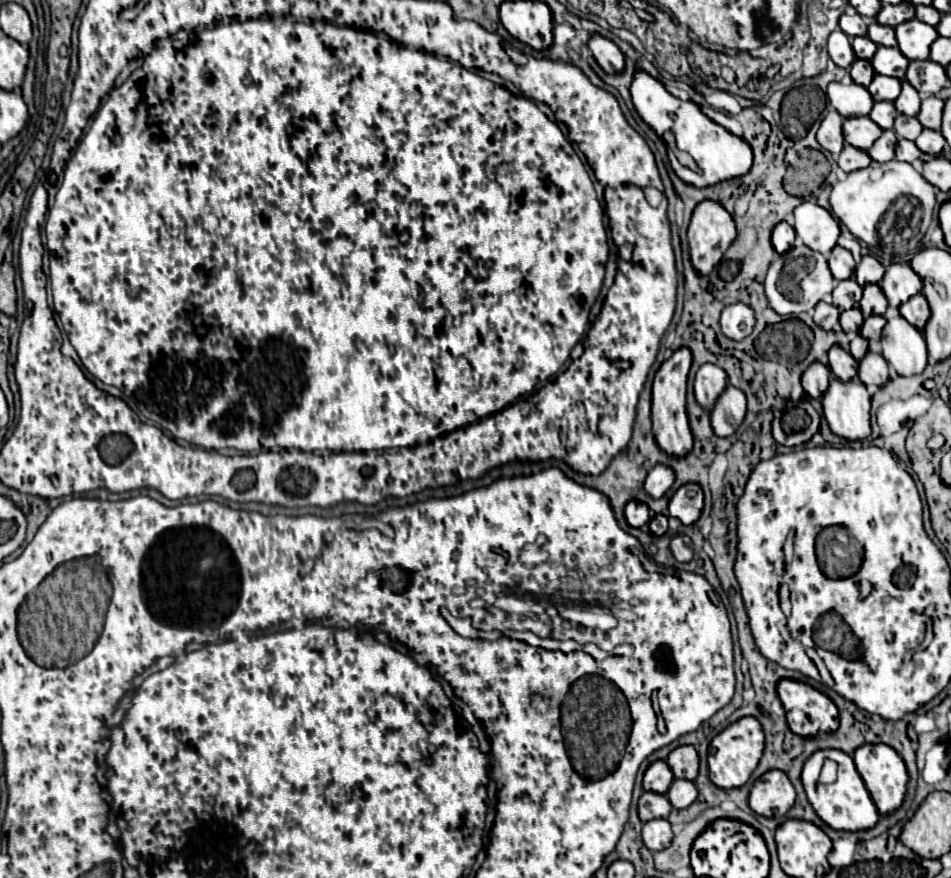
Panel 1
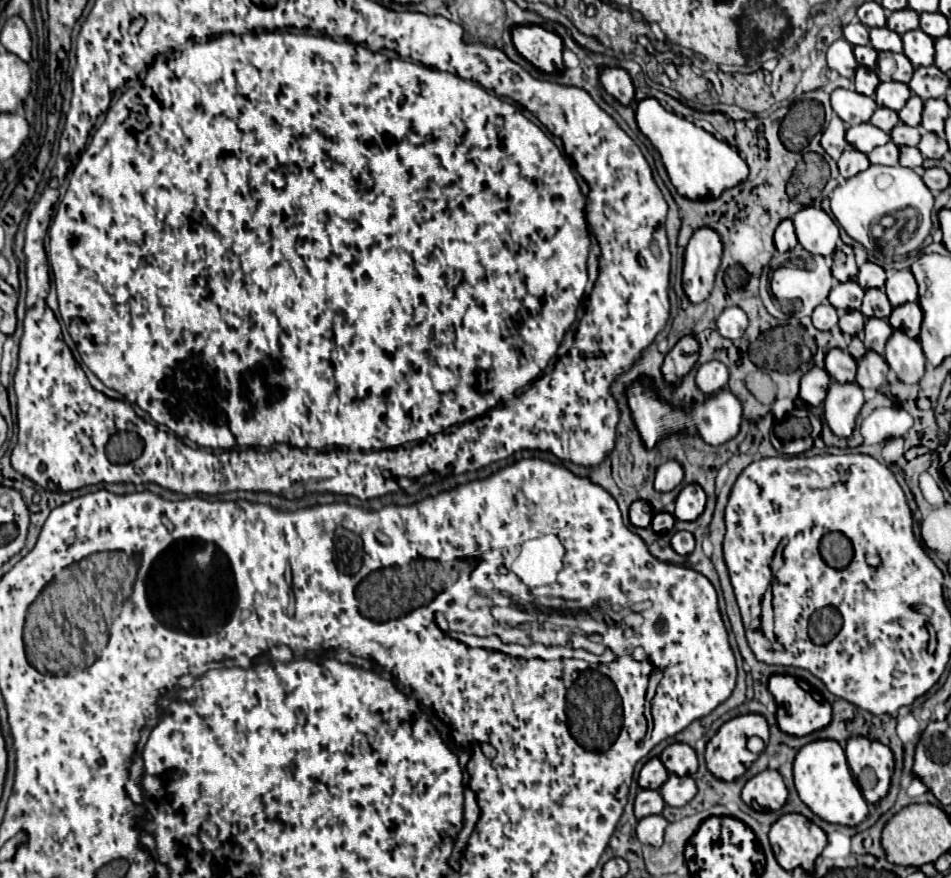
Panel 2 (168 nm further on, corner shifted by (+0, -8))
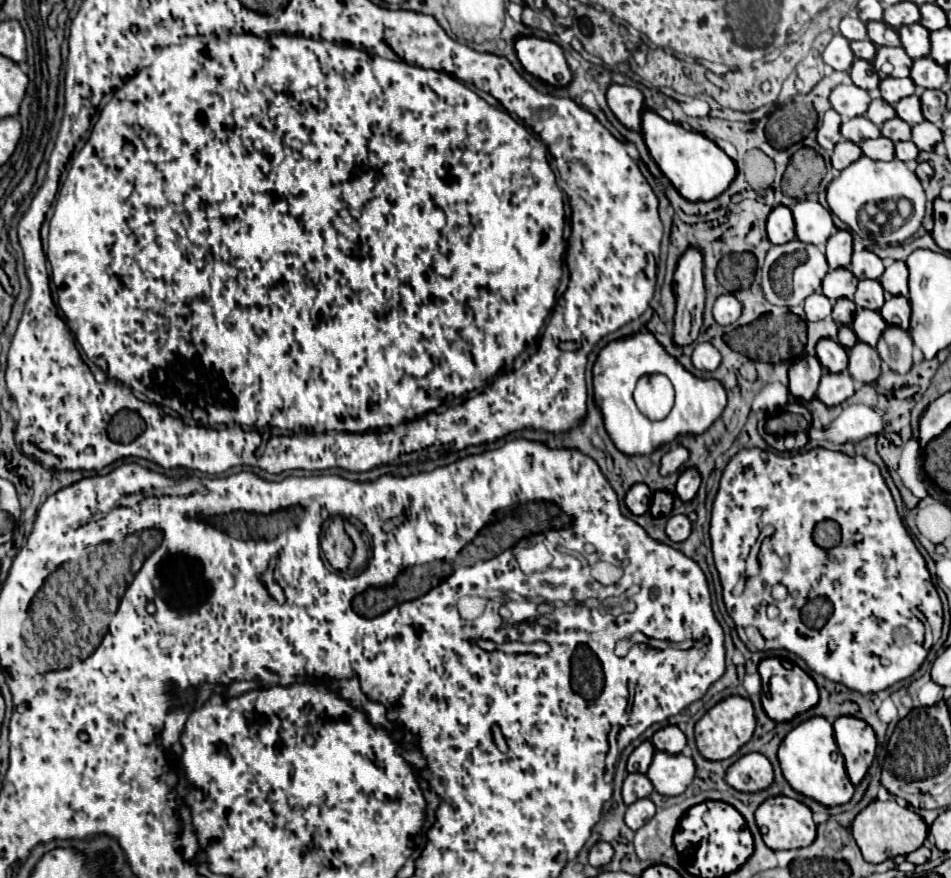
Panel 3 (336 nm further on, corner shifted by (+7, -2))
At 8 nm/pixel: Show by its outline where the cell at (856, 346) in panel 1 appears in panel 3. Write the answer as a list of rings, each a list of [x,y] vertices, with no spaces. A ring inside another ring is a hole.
[[[842,325],[842,327],[840,327],[840,331],[838,331],[838,343],[840,343],[842,347],[850,349],[852,345],[856,345],[856,341],[858,341],[858,337],[854,335],[854,331],[852,331],[850,327]]]

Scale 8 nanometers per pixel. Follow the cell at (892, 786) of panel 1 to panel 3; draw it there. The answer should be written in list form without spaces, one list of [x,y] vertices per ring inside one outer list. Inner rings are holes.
[[[838,717],[834,721],[834,739],[840,753],[844,755],[850,781],[854,785],[862,783],[876,753],[874,729],[856,717]]]

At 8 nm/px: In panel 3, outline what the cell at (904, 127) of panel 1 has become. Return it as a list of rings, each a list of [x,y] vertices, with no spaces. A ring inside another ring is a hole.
[[[894,117],[890,121],[886,121],[882,127],[880,127],[882,135],[892,139],[894,143],[896,141],[908,141],[910,139],[910,125],[906,121],[902,121],[900,117]]]

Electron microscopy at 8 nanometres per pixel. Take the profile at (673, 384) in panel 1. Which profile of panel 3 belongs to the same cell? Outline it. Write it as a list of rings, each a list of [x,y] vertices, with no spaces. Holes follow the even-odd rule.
[[[688,247],[678,259],[674,271],[674,293],[676,293],[676,325],[674,345],[686,347],[696,341],[702,327],[704,311],[704,255],[696,247]]]

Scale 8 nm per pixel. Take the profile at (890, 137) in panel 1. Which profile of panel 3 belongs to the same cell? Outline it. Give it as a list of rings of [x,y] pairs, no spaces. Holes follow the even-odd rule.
[[[886,137],[862,141],[860,149],[866,157],[870,157],[874,161],[892,161],[894,159],[894,143]]]

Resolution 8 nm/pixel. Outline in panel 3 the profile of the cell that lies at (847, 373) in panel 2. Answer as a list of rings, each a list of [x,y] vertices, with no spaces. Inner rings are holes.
[[[820,339],[818,345],[816,345],[816,353],[818,353],[822,367],[828,369],[830,373],[846,371],[848,355],[846,355],[846,349],[840,343],[836,343],[832,339]]]

